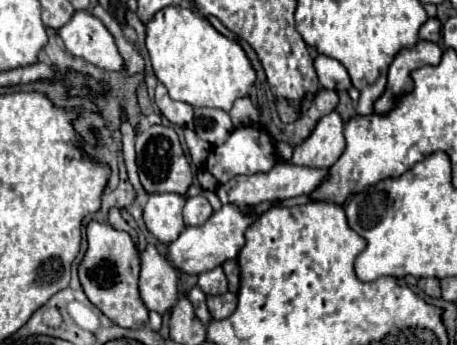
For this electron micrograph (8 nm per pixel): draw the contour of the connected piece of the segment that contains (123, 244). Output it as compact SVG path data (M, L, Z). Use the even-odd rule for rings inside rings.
M91 220L87 224L87 252L85 252L83 260L77 266L77 274L79 274L83 292L87 294L89 302L95 304L109 320L113 320L115 324L119 324L123 328L141 328L141 326L145 326L145 322L149 320L149 312L147 312L145 304L141 302L139 288L137 288L137 280L139 280L139 250L135 248L135 242L133 242L129 232L115 230L107 222Z

